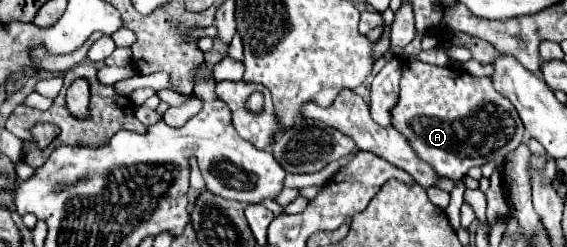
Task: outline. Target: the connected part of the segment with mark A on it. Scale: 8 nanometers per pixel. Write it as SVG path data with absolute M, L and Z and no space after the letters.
M420 61L402 63L400 99L392 109L392 127L396 127L412 143L420 159L430 163L440 177L448 177L452 181L462 179L470 167L484 165L488 161L500 163L520 145L524 135L524 125L518 111L492 87L490 77L474 77L460 67L438 67Z

